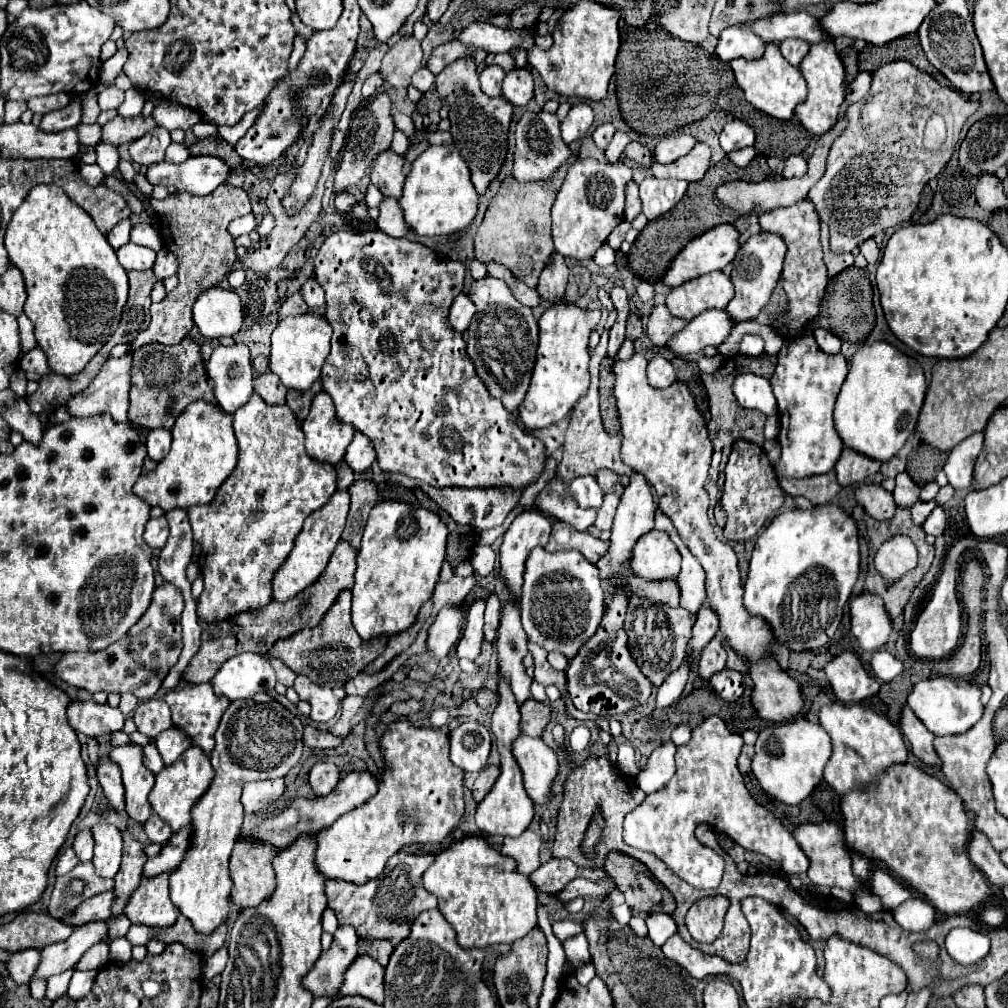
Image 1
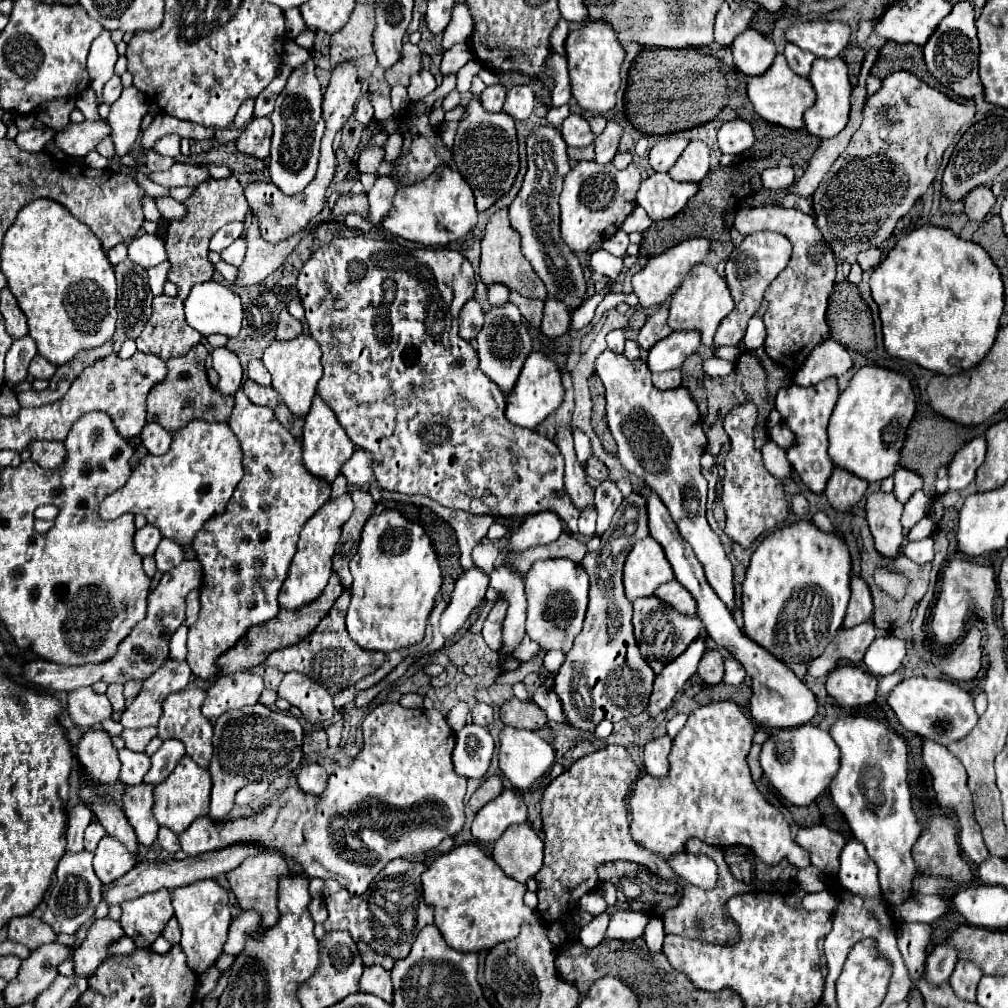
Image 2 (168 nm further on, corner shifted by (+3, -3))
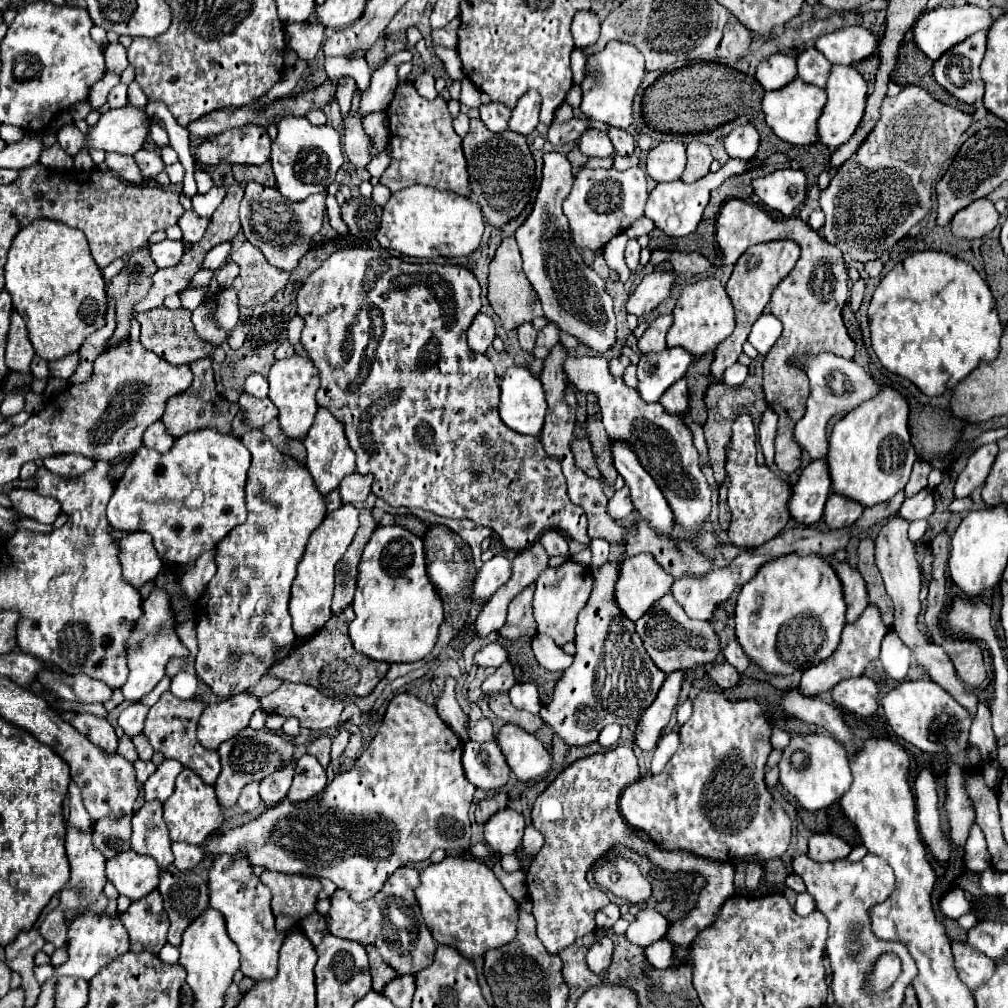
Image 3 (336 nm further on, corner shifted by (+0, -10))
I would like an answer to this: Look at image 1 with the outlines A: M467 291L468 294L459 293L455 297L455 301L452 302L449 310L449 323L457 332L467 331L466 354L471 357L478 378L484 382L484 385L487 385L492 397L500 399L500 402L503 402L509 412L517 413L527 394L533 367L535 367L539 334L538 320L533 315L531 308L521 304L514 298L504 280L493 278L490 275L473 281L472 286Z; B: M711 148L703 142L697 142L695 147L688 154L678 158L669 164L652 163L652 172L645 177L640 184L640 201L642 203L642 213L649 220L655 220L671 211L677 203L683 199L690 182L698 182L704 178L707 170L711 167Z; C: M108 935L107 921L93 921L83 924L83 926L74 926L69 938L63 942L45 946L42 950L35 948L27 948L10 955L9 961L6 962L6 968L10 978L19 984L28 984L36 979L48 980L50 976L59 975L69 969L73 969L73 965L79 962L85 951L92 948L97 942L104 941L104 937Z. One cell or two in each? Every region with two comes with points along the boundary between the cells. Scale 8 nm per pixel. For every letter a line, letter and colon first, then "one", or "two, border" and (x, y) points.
A: two, border (468, 294), (468, 297), (475, 306), (475, 312), (467, 331)
B: two, border (650, 174), (662, 178), (679, 178), (689, 182)
C: two, border (40, 951), (39, 960), (30, 978), (31, 980)

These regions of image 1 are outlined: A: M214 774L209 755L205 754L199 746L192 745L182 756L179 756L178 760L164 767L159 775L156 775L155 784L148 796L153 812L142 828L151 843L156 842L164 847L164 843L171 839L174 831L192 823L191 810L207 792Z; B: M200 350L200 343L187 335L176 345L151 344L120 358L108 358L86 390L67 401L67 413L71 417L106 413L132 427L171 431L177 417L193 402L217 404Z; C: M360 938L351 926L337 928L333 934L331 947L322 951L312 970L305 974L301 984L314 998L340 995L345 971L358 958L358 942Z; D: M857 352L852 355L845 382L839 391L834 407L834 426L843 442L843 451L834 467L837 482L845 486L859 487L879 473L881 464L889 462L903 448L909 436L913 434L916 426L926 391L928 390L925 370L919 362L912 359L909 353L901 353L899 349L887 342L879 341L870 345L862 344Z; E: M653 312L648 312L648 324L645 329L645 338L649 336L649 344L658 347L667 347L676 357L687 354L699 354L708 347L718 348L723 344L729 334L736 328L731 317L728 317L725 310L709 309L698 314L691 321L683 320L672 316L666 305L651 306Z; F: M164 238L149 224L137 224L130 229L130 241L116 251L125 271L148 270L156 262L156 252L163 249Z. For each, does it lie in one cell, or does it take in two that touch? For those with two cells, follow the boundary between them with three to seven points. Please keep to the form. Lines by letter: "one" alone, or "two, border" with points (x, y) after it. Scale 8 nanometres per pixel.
A: two, border (153, 812), (164, 821), (174, 830)
B: two, border (132, 351), (132, 368), (128, 391), (129, 406), (127, 411), (132, 424)
C: one
D: two, border (844, 447), (858, 450), (868, 457), (874, 458), (880, 465)
E: two, border (687, 321), (667, 341), (666, 345)
F: two, border (129, 241), (148, 246), (155, 253)

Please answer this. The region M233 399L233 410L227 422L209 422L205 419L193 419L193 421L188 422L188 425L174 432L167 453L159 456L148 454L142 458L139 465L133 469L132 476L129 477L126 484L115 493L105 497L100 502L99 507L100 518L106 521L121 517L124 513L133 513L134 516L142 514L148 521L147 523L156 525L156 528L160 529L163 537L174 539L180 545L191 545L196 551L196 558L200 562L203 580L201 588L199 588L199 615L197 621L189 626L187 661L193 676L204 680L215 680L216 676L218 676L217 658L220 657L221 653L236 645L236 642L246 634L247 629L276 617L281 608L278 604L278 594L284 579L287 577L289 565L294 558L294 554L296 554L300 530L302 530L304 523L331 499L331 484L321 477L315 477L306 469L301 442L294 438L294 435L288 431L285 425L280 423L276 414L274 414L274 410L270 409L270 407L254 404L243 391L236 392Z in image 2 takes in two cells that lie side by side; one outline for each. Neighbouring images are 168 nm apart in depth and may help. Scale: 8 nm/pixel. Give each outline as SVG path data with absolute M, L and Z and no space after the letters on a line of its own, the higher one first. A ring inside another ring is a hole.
M243 391L235 393L233 396L234 406L232 413L230 414L230 419L227 421L228 426L232 429L234 435L236 435L238 442L240 442L242 452L243 452L243 477L242 480L236 485L234 489L234 494L228 500L228 504L224 512L220 514L213 515L212 518L209 518L208 521L204 522L201 531L197 531L196 535L191 542L191 546L196 551L197 561L200 562L201 572L203 573L203 580L200 591L200 606L199 606L199 615L197 621L189 626L189 634L187 640L187 661L192 674L194 677L202 678L204 680L215 680L217 674L216 661L220 657L221 653L224 653L233 645L236 645L236 642L246 634L247 629L253 627L253 625L258 625L259 623L265 623L269 619L276 617L280 610L278 604L278 594L282 587L284 579L287 577L289 565L296 554L297 543L299 541L299 533L304 526L304 523L322 508L329 499L331 499L331 484L328 481L322 479L321 477L315 477L306 469L305 463L303 460L303 449L301 442L294 438L294 435L288 431L285 425L280 423L280 420L277 419L274 410L270 407L260 406L250 401Z
M193 419L188 425L174 432L168 452L164 455L146 455L133 469L132 476L126 484L115 493L100 502L99 516L102 520L112 521L124 513L144 515L147 523L156 525L163 537L178 541L188 546L197 531L202 530L204 522L213 515L224 512L228 500L234 494L236 485L243 477L243 452L236 435L228 426L228 422L209 422L205 419Z

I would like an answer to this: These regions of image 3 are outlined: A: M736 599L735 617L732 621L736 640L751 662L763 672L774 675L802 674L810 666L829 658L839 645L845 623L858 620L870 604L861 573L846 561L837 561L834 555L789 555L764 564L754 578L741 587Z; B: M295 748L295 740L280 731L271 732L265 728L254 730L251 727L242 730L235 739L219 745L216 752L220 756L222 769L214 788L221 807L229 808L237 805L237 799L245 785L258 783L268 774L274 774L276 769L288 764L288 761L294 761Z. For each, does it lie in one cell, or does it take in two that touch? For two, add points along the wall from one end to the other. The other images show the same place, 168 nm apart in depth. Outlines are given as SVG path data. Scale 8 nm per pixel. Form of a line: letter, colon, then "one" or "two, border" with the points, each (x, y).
A: two, border (826, 557), (827, 562), (834, 569), (842, 588), (846, 622)
B: one

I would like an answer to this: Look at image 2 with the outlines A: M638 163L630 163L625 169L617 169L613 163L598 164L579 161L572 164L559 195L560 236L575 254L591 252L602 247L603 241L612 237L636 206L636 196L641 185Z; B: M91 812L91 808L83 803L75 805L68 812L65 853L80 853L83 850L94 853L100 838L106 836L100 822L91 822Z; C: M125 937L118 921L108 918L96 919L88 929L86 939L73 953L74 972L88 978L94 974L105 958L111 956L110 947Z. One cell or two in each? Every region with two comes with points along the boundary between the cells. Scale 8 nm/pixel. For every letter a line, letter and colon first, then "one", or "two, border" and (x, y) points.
A: one
B: two, border (91, 822), (87, 825), (82, 835), (82, 846), (84, 849)
C: one

